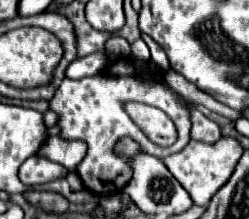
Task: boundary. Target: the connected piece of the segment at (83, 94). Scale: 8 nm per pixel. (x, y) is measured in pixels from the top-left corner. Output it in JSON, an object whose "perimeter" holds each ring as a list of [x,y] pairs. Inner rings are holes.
{"perimeter":[[[96,75],[96,77],[88,77],[88,79],[80,79],[80,81],[65,78],[50,101],[50,109],[60,115],[60,129],[62,129],[64,139],[68,139],[68,141],[80,139],[80,141],[88,143],[88,153],[86,153],[84,161],[78,165],[76,173],[82,179],[84,187],[96,195],[122,191],[122,187],[132,177],[128,159],[122,159],[114,151],[114,145],[122,137],[134,139],[142,151],[148,151],[150,155],[160,157],[160,159],[164,159],[172,153],[178,153],[190,141],[190,111],[188,111],[190,101],[184,99],[182,95],[178,95],[168,85],[155,81],[144,81],[144,79],[136,79],[136,77],[110,77],[110,75]],[[124,101],[140,101],[140,103],[148,103],[148,105],[154,105],[154,107],[166,111],[177,128],[178,137],[175,143],[168,149],[154,145],[146,137],[146,133],[128,117],[128,113],[124,111]]]}

